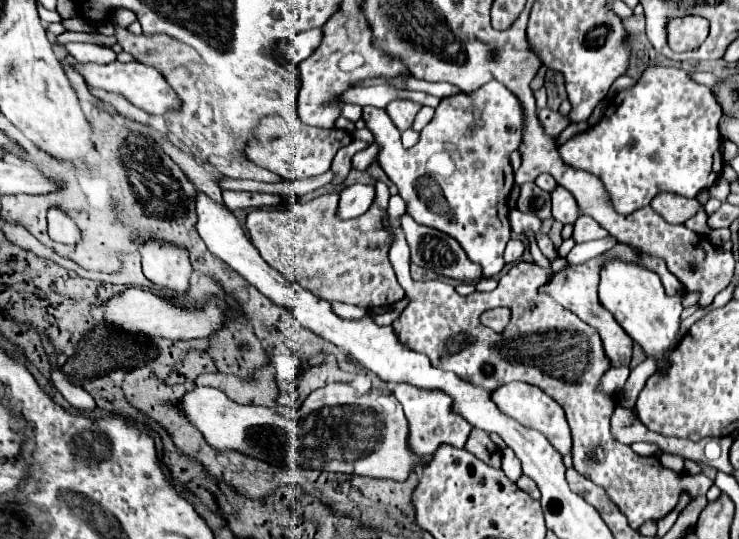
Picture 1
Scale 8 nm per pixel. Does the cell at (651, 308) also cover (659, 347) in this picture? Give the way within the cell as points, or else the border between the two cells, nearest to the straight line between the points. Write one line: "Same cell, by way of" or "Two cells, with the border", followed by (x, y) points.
Same cell, by way of (646, 326)

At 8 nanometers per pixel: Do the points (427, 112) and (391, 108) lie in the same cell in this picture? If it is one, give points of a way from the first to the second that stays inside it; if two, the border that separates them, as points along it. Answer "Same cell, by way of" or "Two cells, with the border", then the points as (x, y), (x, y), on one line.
Two cells, with the border (411, 129), (411, 126), (413, 126), (414, 119), (418, 114), (418, 111), (420, 111), (420, 109), (422, 109), (423, 106)

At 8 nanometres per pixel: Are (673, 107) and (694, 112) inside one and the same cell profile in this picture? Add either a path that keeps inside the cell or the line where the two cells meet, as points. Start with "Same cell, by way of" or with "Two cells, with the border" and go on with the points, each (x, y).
Same cell, by way of (688, 105)

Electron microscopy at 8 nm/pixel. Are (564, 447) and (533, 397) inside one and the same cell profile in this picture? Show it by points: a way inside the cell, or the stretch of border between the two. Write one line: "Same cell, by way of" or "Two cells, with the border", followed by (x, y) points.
Same cell, by way of (564, 441), (551, 430)

